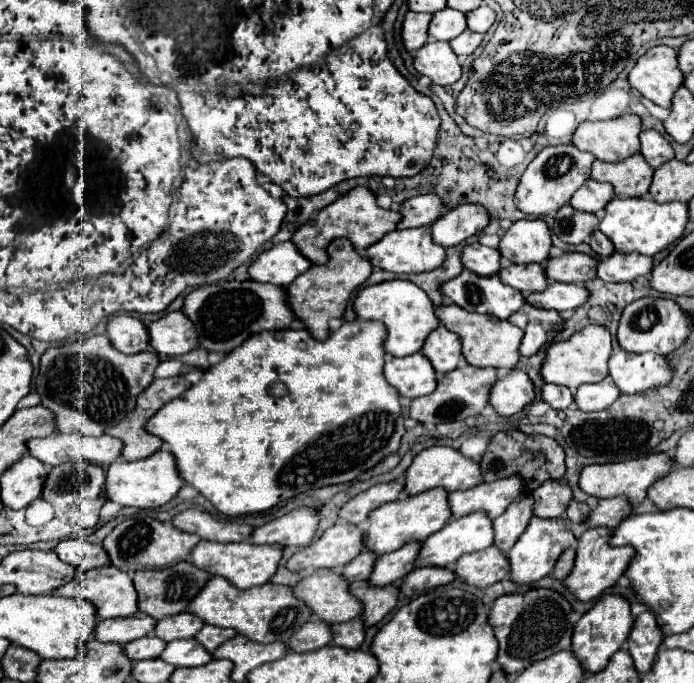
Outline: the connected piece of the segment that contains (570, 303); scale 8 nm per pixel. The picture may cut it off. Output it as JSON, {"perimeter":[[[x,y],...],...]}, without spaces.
{"perimeter":[[[550,282],[542,292],[528,294],[526,302],[532,306],[548,308],[548,310],[574,310],[582,306],[588,298],[588,290],[582,284],[562,284]]]}

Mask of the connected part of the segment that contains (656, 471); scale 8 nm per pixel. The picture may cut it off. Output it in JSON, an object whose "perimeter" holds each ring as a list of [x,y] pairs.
{"perimeter":[[[654,452],[642,458],[628,458],[612,464],[592,464],[580,472],[580,488],[596,498],[626,496],[634,506],[638,506],[646,498],[650,484],[664,478],[672,468],[674,468],[672,456],[666,452]]]}

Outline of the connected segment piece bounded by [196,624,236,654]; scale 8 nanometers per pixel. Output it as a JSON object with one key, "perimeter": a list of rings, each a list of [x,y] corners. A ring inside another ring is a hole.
{"perimeter":[[[204,624],[200,634],[196,634],[196,640],[212,654],[212,650],[216,650],[216,646],[224,644],[234,634],[236,634],[236,630],[232,630],[232,628],[216,628],[212,624]]]}

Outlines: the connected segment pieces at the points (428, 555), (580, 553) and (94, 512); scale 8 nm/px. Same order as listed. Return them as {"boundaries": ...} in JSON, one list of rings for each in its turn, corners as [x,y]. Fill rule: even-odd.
{"boundaries":[[[[480,510],[480,512],[468,514],[464,518],[454,518],[440,532],[428,536],[422,542],[422,550],[420,550],[420,556],[416,560],[416,566],[442,566],[442,568],[452,568],[452,562],[456,562],[456,558],[460,558],[462,554],[476,552],[476,550],[484,550],[490,544],[494,544],[492,520],[488,518],[488,514],[484,514]]],[[[594,526],[592,530],[586,530],[578,538],[576,562],[574,562],[574,568],[572,568],[570,576],[564,580],[564,584],[582,602],[598,598],[602,592],[612,588],[618,582],[618,578],[624,574],[624,566],[628,566],[628,558],[632,558],[632,554],[636,554],[630,546],[624,546],[624,548],[608,546],[608,534],[612,534],[612,530]]],[[[92,462],[60,464],[60,466],[56,466],[48,472],[48,478],[44,478],[42,498],[54,506],[56,518],[70,522],[70,524],[78,524],[82,528],[94,528],[94,524],[98,522],[100,506],[106,502],[104,470],[98,464],[92,464]],[[72,480],[76,480],[76,482],[72,482]]]]}

